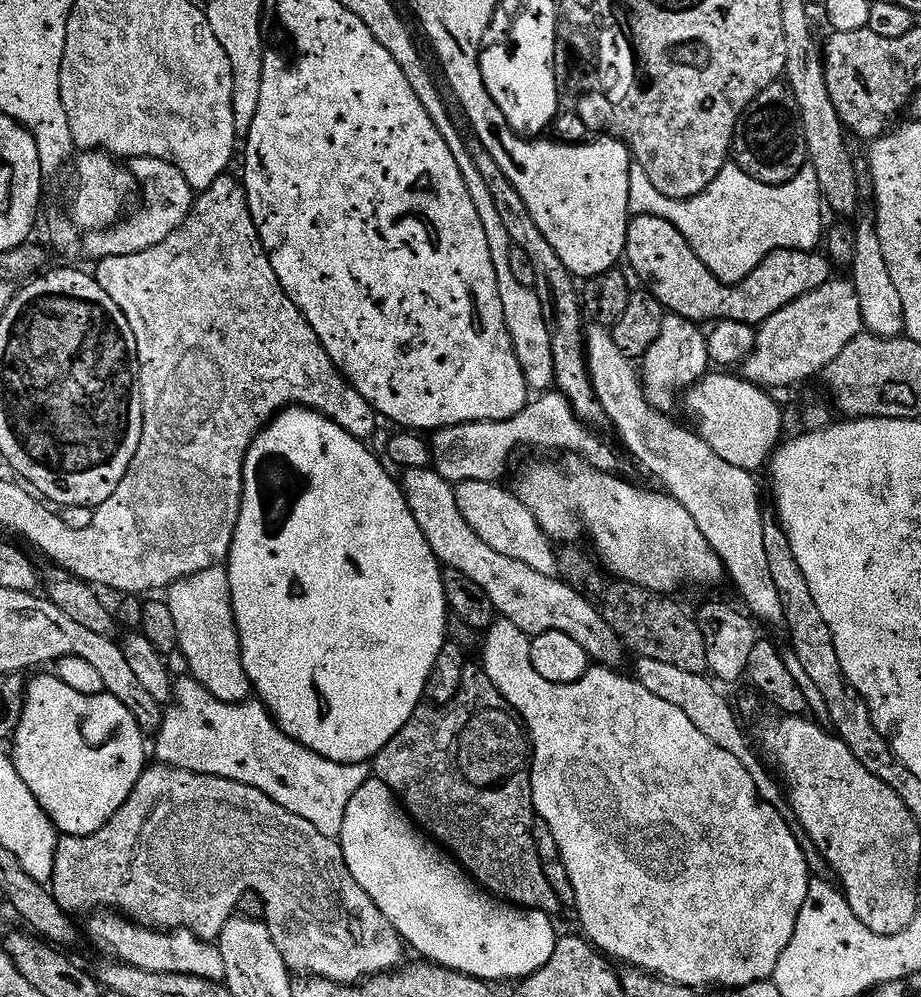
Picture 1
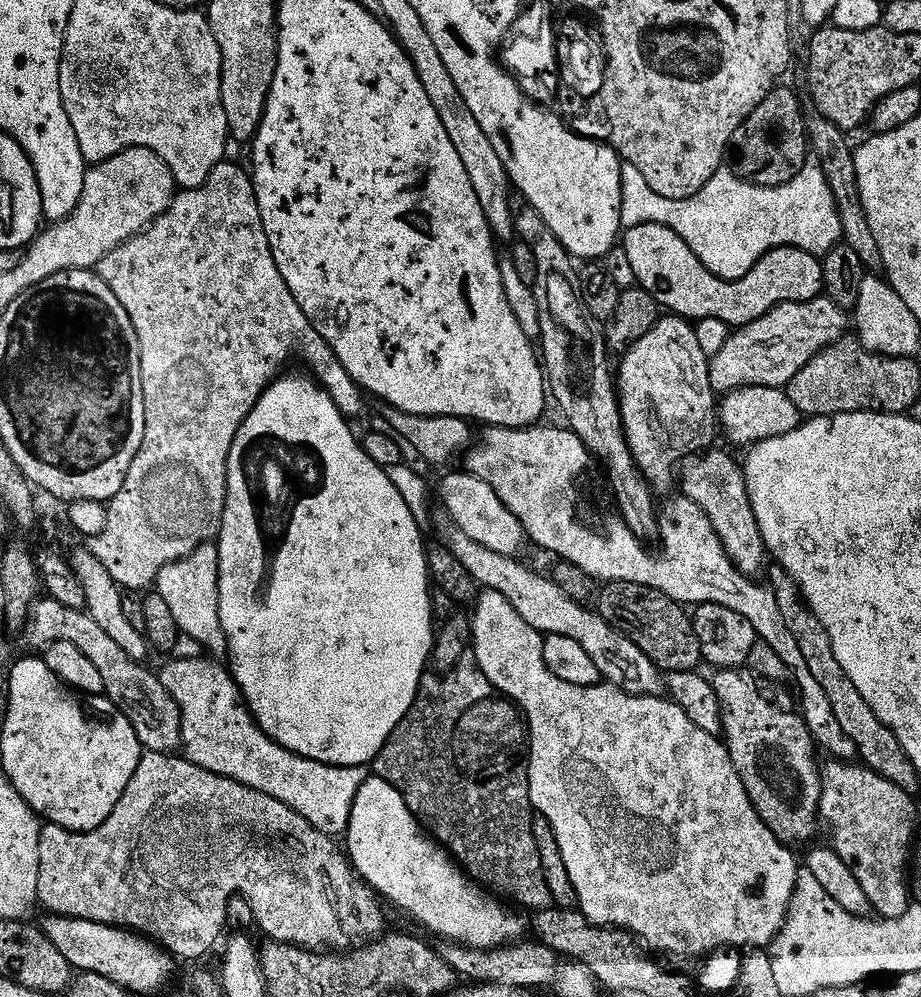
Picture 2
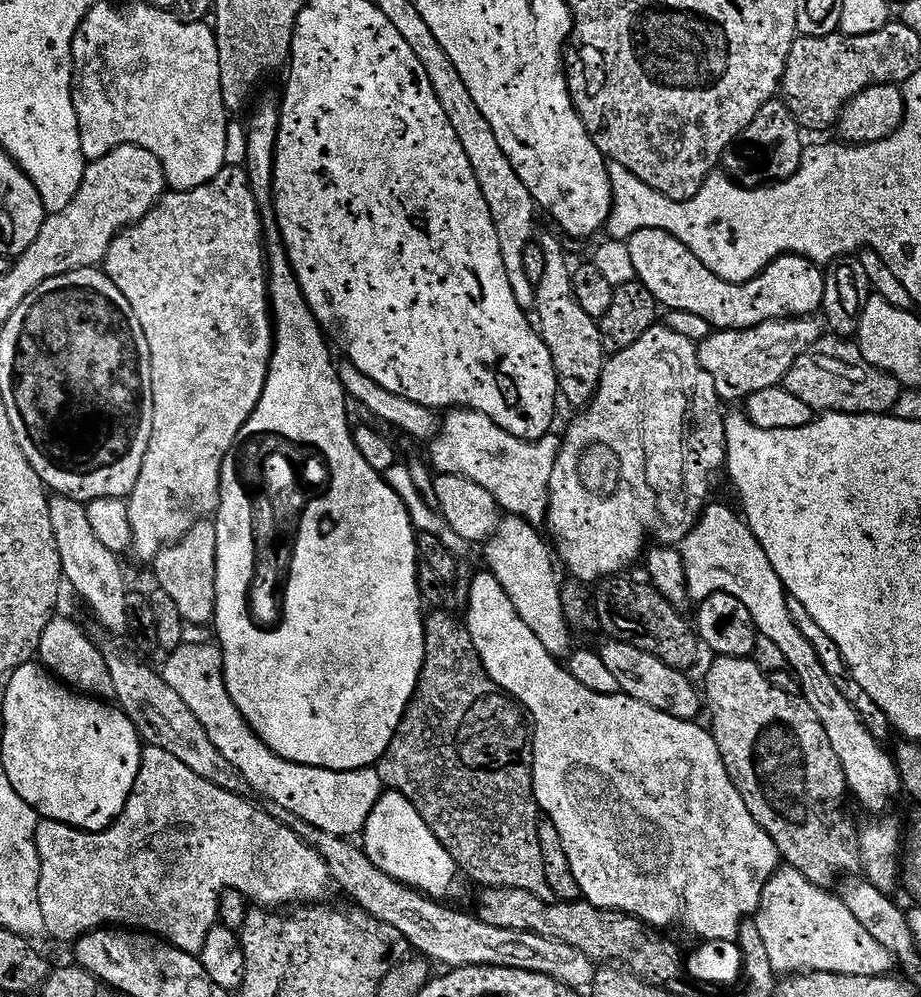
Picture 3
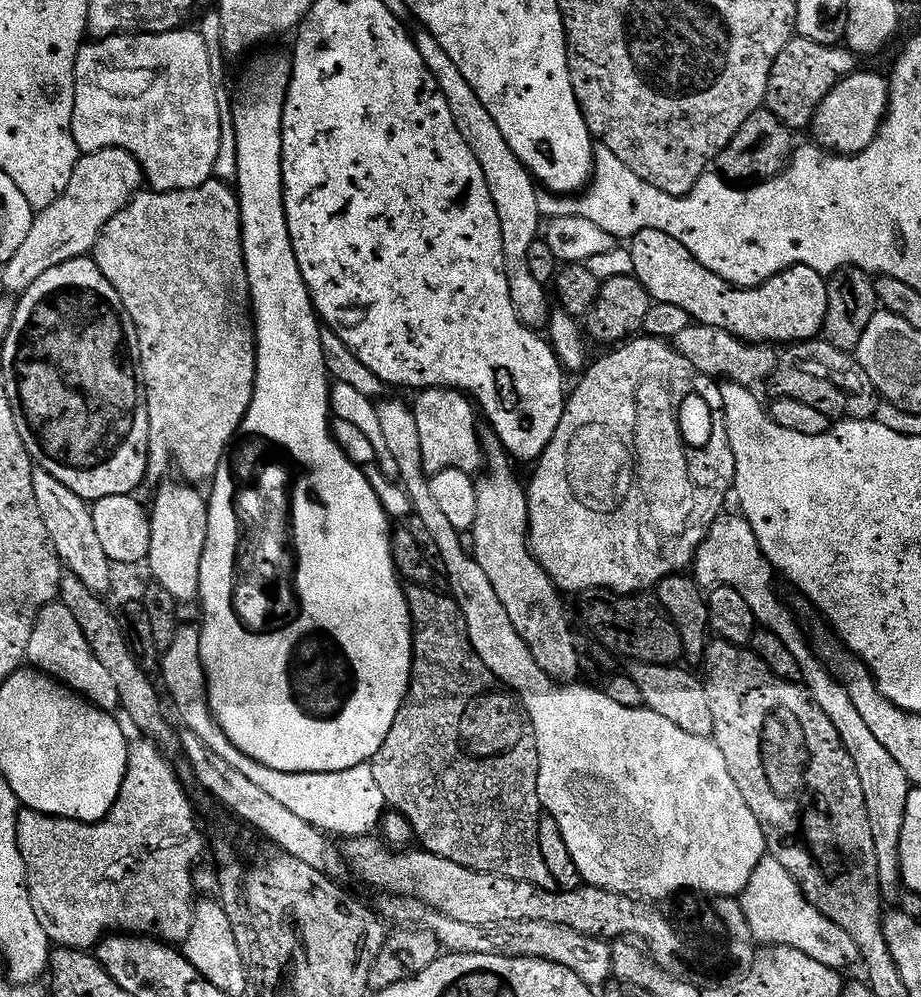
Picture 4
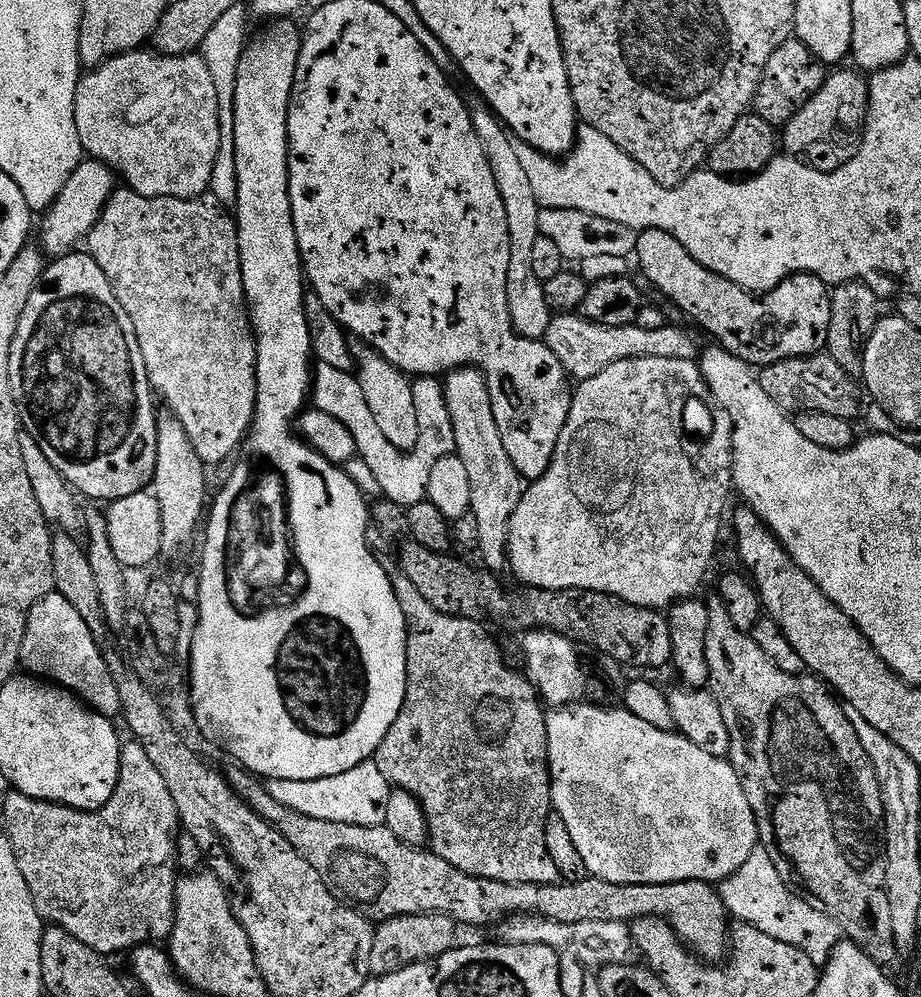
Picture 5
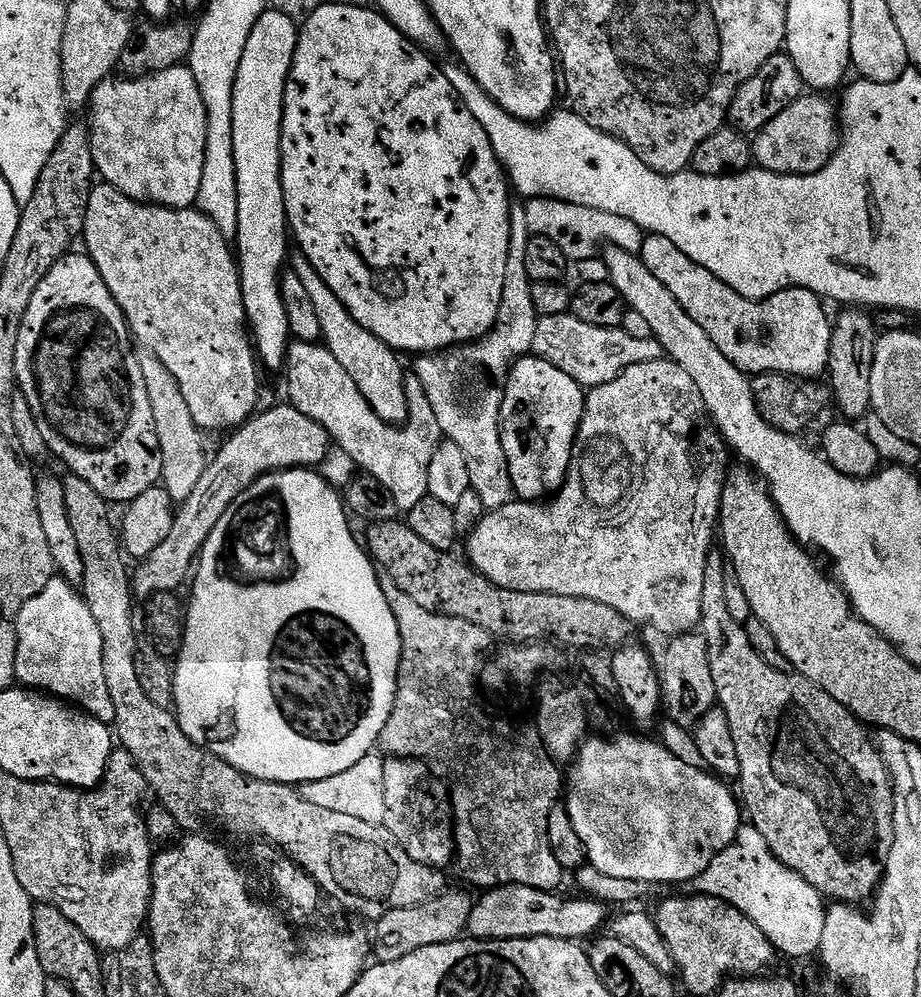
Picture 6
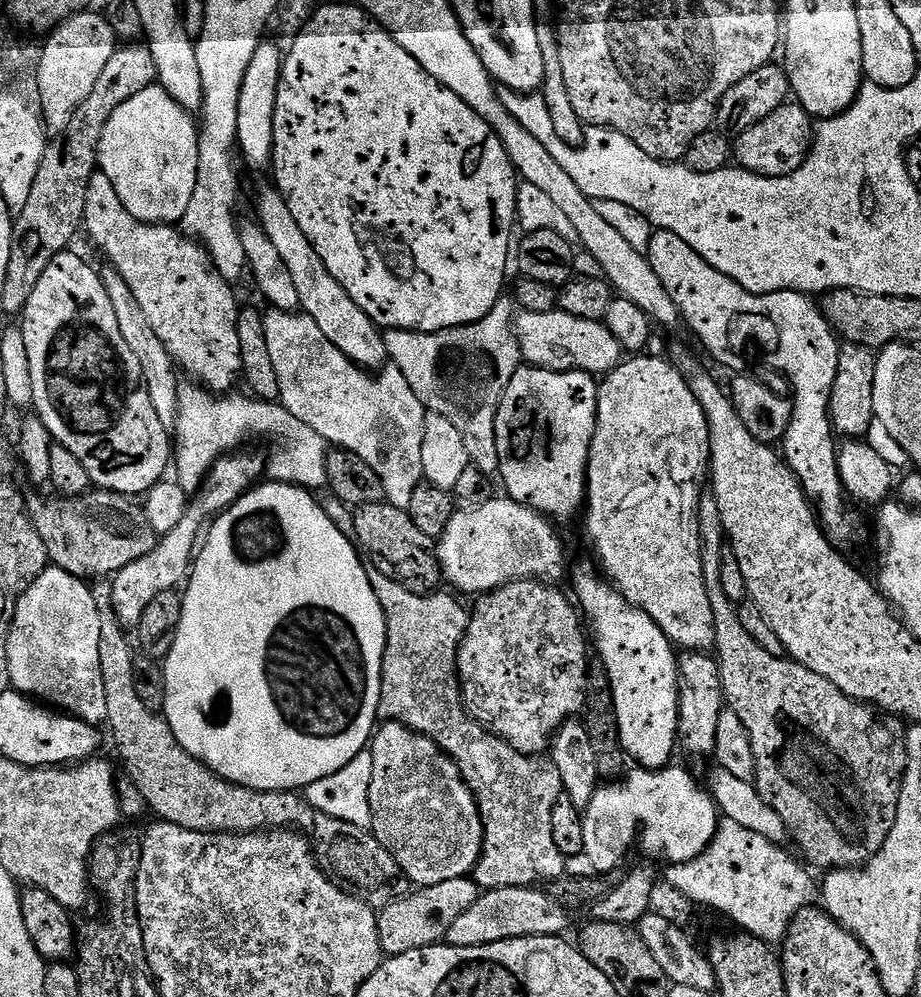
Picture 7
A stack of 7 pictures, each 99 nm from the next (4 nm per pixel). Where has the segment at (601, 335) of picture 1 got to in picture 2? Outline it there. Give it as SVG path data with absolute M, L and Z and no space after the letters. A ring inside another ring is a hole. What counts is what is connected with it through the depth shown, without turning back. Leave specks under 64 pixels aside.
M712 452L696 460L684 472L683 495L689 496L710 518L710 526L718 534L726 554L742 575L756 578L765 571L766 549L762 530L758 530L758 518L754 518L754 506L750 506L750 494L746 486L744 469L739 459L724 452Z

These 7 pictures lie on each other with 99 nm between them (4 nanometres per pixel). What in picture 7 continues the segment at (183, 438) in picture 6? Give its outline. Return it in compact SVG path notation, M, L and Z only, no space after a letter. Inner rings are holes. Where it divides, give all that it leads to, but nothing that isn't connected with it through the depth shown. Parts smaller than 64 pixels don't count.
M111 266L105 269L102 272L102 279L106 295L110 298L110 306L114 308L114 315L118 317L118 330L122 330L122 339L126 342L126 346L130 346L134 358L138 358L138 366L142 366L146 394L150 394L150 402L154 406L154 411L158 413L162 426L169 430L175 429L178 418L178 394L181 389L178 383L176 384L175 365L166 346L162 346L162 338L158 338L158 334L154 334L153 328L150 327L150 321L146 319L142 306L138 306L134 294L130 294L130 286L126 286L122 274L118 274Z

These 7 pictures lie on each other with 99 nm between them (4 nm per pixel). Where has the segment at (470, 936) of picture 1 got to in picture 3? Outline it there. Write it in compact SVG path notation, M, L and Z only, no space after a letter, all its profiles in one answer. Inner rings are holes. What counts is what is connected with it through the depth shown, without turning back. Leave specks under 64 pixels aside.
M391 790L381 794L364 823L362 839L364 853L370 862L399 884L431 896L437 902L447 901L447 896L455 890L458 869L454 858L450 858L438 838L434 838L430 826L422 822L422 814L418 814L418 810L414 810L412 803L402 794Z

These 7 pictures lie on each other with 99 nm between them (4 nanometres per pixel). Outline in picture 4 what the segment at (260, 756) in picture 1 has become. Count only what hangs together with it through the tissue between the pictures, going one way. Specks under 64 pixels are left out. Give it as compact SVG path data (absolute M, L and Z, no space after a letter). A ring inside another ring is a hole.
M181 626L174 634L174 642L169 648L163 649L158 672L164 675L164 684L170 695L176 699L176 708L184 719L184 728L200 739L218 758L226 758L230 766L235 766L245 778L256 783L265 794L270 794L282 806L287 806L297 818L310 822L320 832L333 837L355 838L367 836L377 831L386 805L382 798L382 789L374 778L371 763L359 764L350 770L341 772L283 772L270 770L270 766L262 766L262 762L254 762L218 726L208 707L208 679L204 673L202 662L202 646L200 645L200 628Z

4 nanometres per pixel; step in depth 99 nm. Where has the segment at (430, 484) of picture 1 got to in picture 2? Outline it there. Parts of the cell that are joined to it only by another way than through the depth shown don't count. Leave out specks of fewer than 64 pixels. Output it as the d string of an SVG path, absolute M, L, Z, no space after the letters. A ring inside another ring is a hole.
M454 526L449 527L446 543L454 558L466 566L481 589L502 594L502 598L506 598L506 602L518 610L520 617L544 636L561 636L578 642L578 646L590 654L594 666L598 666L601 677L613 688L621 688L631 696L659 697L665 691L665 673L653 660L646 658L646 654L642 654L642 650L638 650L630 638L606 623L599 611L578 606L578 602L570 602L570 598L566 598L566 594L562 594L562 590L558 590L556 583L547 575L539 576L531 572L526 565L519 564L521 561L517 557L494 554L494 550L478 546L478 542L466 538L466 534Z

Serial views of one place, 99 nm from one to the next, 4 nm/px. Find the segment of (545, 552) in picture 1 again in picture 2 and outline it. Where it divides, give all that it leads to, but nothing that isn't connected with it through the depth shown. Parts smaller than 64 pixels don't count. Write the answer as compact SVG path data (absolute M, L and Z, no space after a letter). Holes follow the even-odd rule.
M467 470L452 472L440 484L440 500L444 503L444 508L448 511L451 523L466 538L478 542L478 546L486 546L486 550L494 550L494 554L503 556L519 557L520 551L526 545L526 537L522 522L502 506L502 498L482 482L482 478L472 476Z

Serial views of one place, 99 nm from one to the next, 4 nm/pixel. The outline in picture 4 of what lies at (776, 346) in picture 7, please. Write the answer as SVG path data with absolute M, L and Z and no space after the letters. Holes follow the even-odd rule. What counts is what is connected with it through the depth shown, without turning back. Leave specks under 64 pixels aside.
M642 230L630 241L632 247L631 275L642 282L642 286L655 302L670 302L686 310L693 321L718 330L726 330L748 344L769 346L791 346L815 340L824 331L828 309L828 280L810 266L796 264L759 288L736 288L718 274L706 270L678 238L662 234L662 230Z

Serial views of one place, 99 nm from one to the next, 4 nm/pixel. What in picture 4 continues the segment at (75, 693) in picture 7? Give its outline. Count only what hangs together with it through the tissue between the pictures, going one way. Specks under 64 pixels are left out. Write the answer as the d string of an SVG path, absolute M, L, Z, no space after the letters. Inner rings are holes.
M48 604L38 614L34 634L30 634L27 663L61 684L68 685L73 692L83 696L89 704L95 704L104 712L115 713L120 708L118 689L114 686L114 681L110 679L110 674L106 674L102 662L94 658L94 650L90 650L86 634L82 634L74 614L70 614L70 610L66 610L64 604Z

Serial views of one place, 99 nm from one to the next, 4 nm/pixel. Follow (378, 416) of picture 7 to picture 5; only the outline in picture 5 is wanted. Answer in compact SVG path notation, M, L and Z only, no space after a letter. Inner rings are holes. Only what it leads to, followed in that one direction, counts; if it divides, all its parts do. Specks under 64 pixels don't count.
M322 363L315 365L312 373L312 387L310 389L311 403L318 410L338 418L346 430L354 436L356 455L361 456L370 466L374 478L378 478L381 493L394 503L410 509L418 502L426 499L430 470L434 470L434 462L441 456L453 455L456 443L454 442L454 426L450 418L450 410L444 401L444 390L441 381L436 378L420 378L414 384L416 390L416 405L420 415L420 433L418 442L411 452L400 452L378 430L374 422L374 414L370 414L370 406L366 406L366 394L362 394L360 381L352 372L334 370L334 366Z

